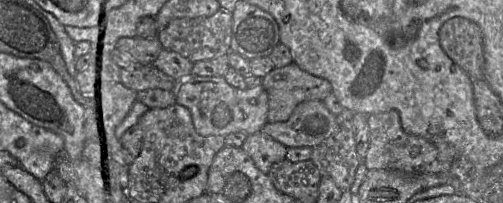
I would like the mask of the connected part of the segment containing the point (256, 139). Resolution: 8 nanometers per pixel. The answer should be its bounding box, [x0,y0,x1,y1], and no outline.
[241,134,288,174]

